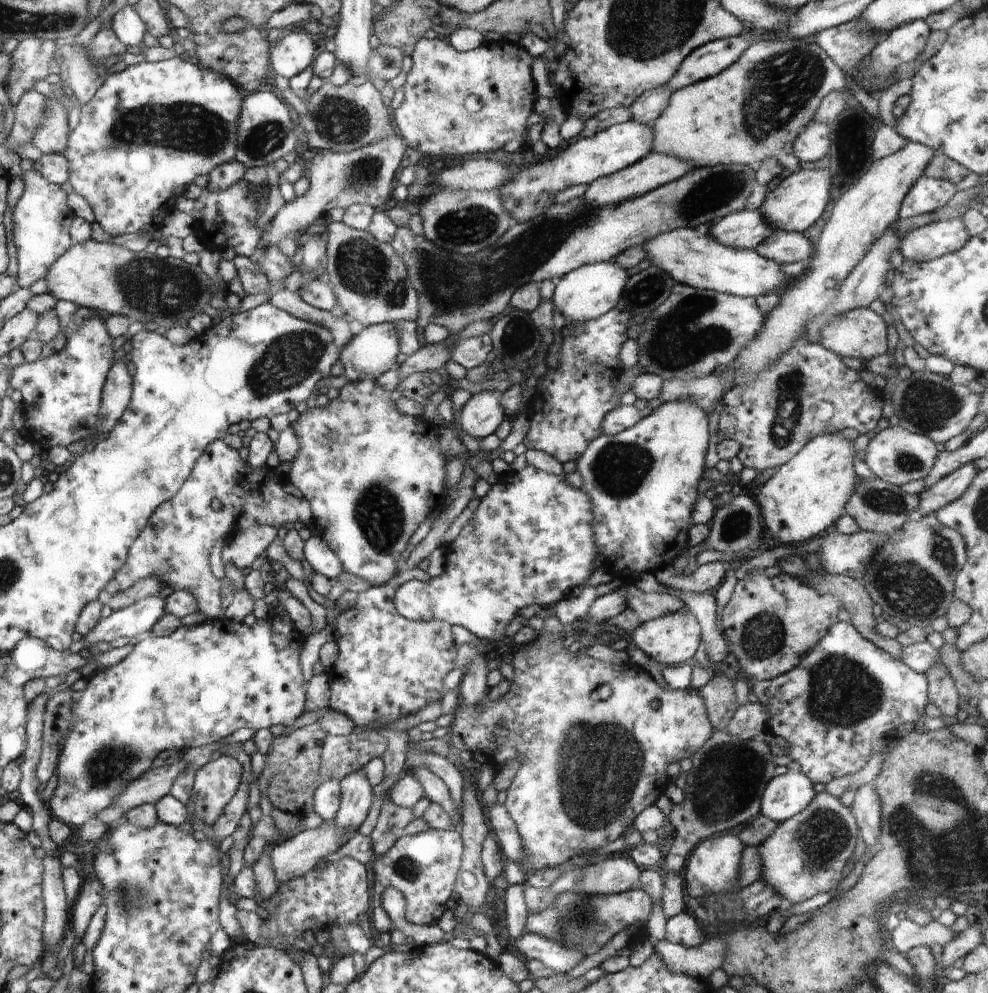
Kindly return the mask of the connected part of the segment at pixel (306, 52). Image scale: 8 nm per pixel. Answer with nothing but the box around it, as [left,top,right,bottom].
[269,29,316,78]

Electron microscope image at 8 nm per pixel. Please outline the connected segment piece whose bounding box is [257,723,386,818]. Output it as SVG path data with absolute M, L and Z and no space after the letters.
M316 723L296 730L287 728L284 734L276 736L272 740L272 746L266 755L266 767L257 782L259 793L266 796L265 799L271 803L271 807L280 809L282 813L290 813L302 818L305 815L313 814L312 794L316 788L319 788L320 784L330 780L342 780L350 772L356 772L356 770L363 768L372 758L381 758L385 751L386 738L373 730L355 731L348 736L341 736L329 735Z

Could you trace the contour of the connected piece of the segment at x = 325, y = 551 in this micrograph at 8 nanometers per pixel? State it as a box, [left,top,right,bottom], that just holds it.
[302,536,342,582]

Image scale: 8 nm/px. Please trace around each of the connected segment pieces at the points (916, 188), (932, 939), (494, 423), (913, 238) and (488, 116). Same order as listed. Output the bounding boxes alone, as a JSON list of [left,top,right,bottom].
[[899,175,957,218],[891,916,956,955],[458,391,506,439],[899,217,969,262],[391,37,538,156]]

